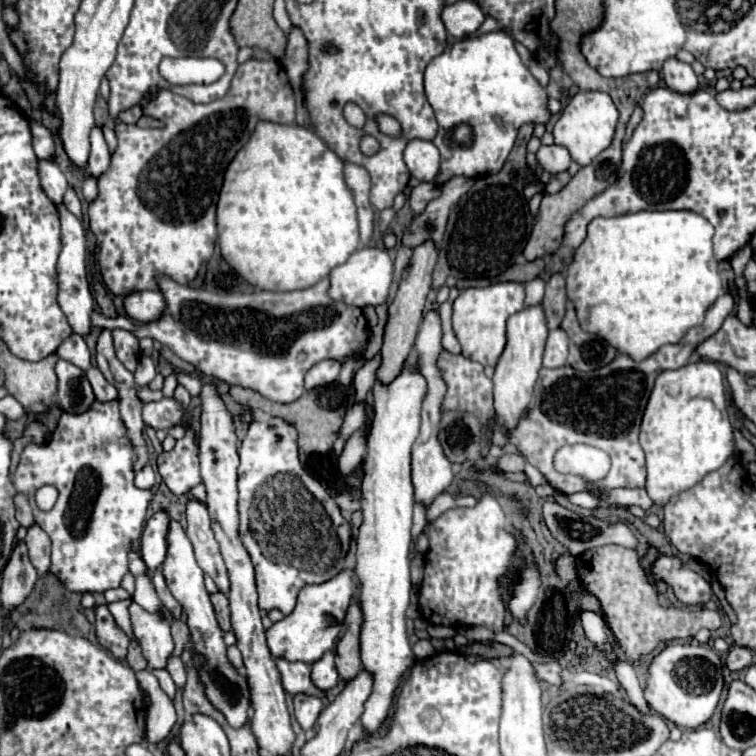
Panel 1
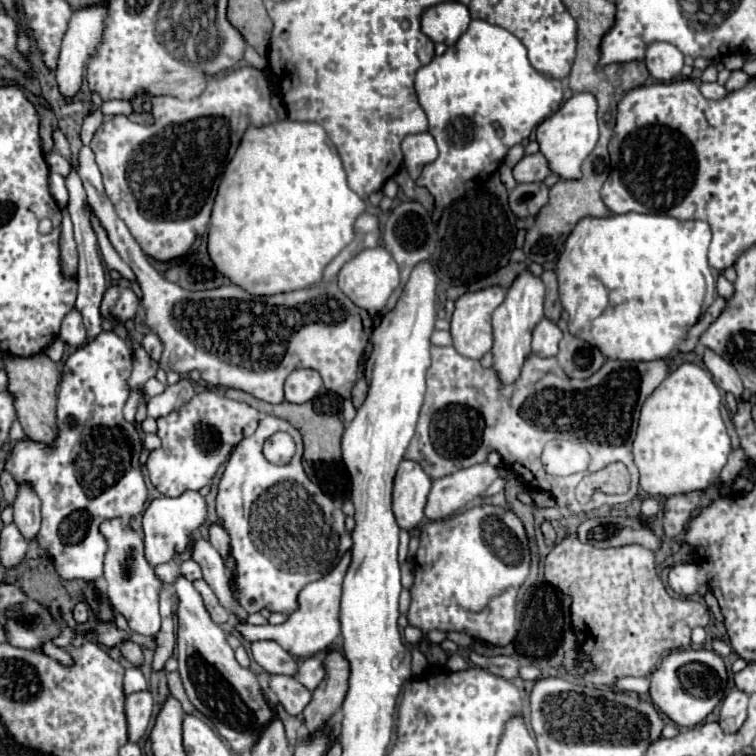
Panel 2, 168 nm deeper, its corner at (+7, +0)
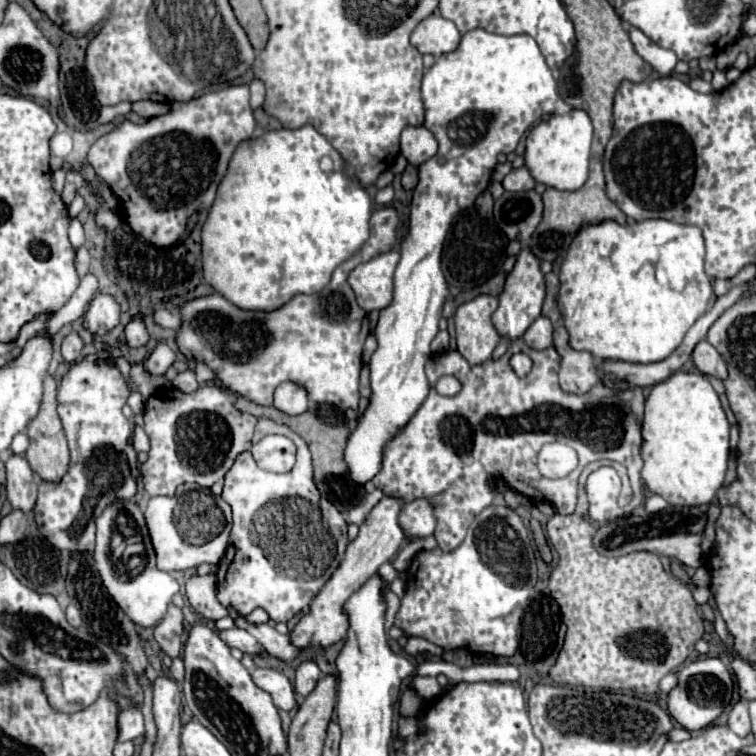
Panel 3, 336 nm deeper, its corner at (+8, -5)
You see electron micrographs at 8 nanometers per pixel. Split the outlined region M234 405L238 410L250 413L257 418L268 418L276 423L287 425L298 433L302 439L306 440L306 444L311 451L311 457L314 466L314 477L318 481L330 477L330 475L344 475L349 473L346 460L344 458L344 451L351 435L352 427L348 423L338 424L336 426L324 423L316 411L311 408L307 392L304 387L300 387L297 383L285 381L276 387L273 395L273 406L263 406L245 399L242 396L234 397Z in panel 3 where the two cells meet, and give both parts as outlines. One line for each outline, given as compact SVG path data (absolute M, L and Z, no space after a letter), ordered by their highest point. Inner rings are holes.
M285 381L276 387L273 395L273 406L288 415L301 415L311 409L307 392L297 383Z
M242 396L234 397L234 405L238 410L250 413L257 418L268 418L276 423L281 423L287 425L294 431L298 433L302 439L306 440L306 444L311 451L311 457L314 466L314 477L318 481L330 477L330 475L344 475L344 473L349 473L346 460L344 458L344 451L346 444L348 442L349 436L351 435L352 427L348 423L338 424L336 426L328 425L324 423L316 411L316 409L311 408L301 415L288 415L283 411L280 411L274 406L263 406L250 401L250 399L245 399Z

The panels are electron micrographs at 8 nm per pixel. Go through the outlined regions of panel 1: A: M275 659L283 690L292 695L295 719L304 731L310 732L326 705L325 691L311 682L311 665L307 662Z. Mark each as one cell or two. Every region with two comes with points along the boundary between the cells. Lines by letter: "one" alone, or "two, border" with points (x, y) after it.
A: two, border (292, 695), (302, 692), (317, 695), (324, 700)

